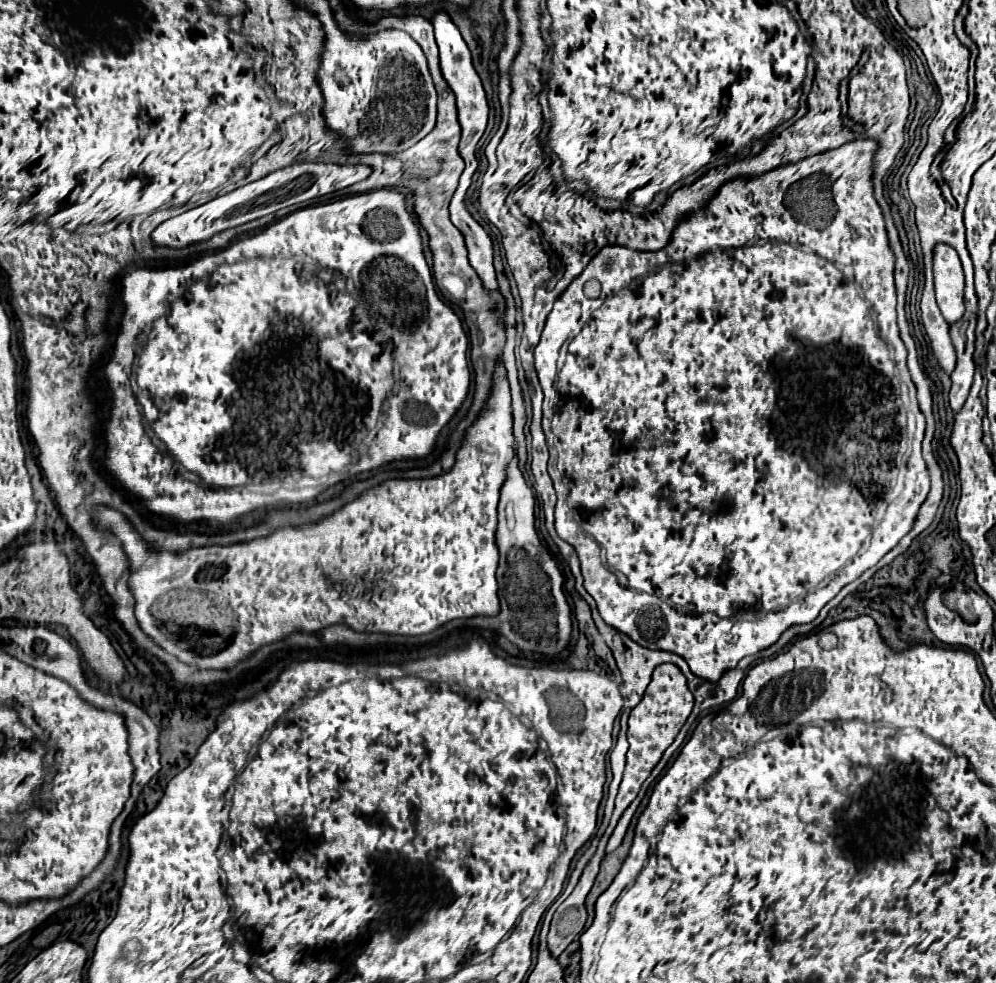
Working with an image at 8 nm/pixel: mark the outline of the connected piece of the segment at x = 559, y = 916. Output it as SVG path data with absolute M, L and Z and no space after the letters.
M597 850L597 854L591 858L587 868L583 870L583 876L571 896L557 908L549 934L547 934L547 948L553 958L557 958L567 944L571 944L581 932L587 922L587 910L585 910L585 896L589 894L593 880L599 872L599 862L603 858L603 850Z

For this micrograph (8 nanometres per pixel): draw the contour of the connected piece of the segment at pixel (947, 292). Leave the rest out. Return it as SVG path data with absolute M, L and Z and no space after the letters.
M937 246L933 256L937 304L949 324L961 320L963 304L963 268L951 246Z

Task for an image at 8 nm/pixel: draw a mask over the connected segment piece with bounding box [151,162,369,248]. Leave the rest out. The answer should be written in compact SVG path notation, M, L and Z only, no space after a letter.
M299 162L297 166L287 166L281 170L275 170L251 184L245 184L229 194L223 194L215 200L209 200L203 206L197 206L193 210L187 210L175 218L165 220L153 234L153 242L157 246L171 246L171 248L185 248L193 242L209 240L213 234L223 232L227 228L241 226L245 222L251 222L255 218L267 216L271 212L277 212L285 206L311 200L329 192L337 192L341 188L347 188L363 178L369 176L367 166L337 166L337 164L309 164L309 162Z

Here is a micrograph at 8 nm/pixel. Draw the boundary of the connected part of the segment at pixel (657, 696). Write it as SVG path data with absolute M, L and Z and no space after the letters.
M661 664L651 678L651 684L647 686L641 702L631 710L629 716L629 752L627 752L627 766L623 774L623 782L615 800L615 812L611 822L617 822L623 814L623 810L635 800L643 780L651 774L653 766L661 760L665 748L675 740L681 726L685 724L687 716L693 710L693 694L687 688L687 680L683 672L673 664Z

